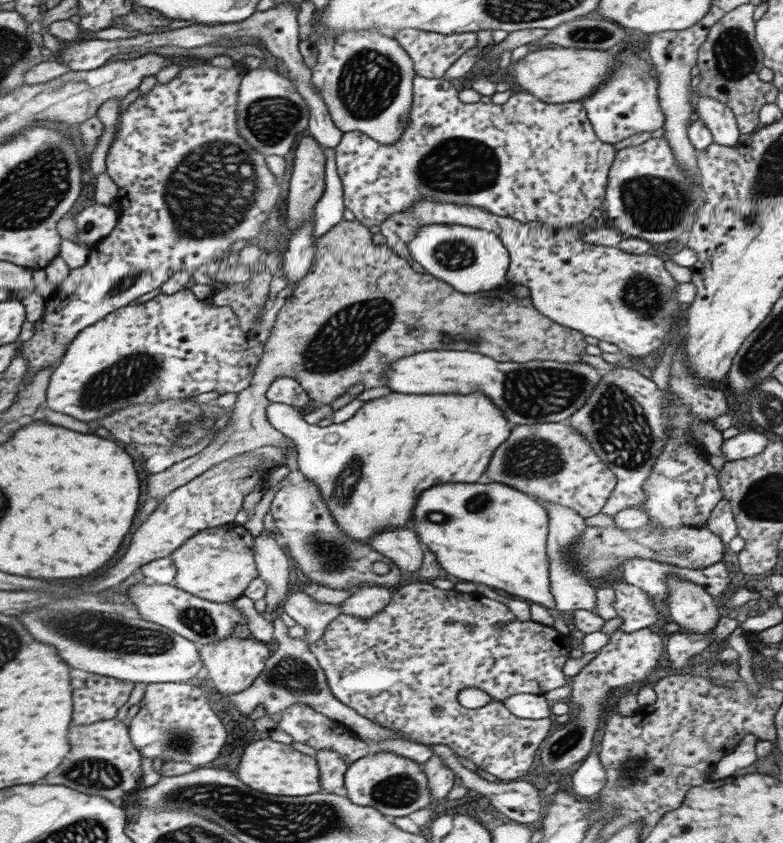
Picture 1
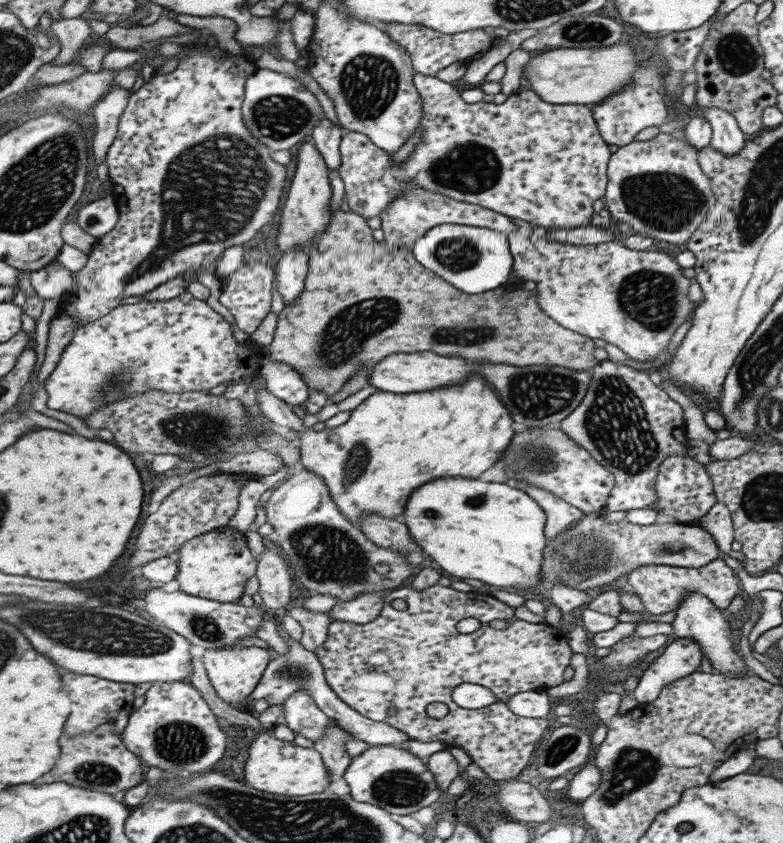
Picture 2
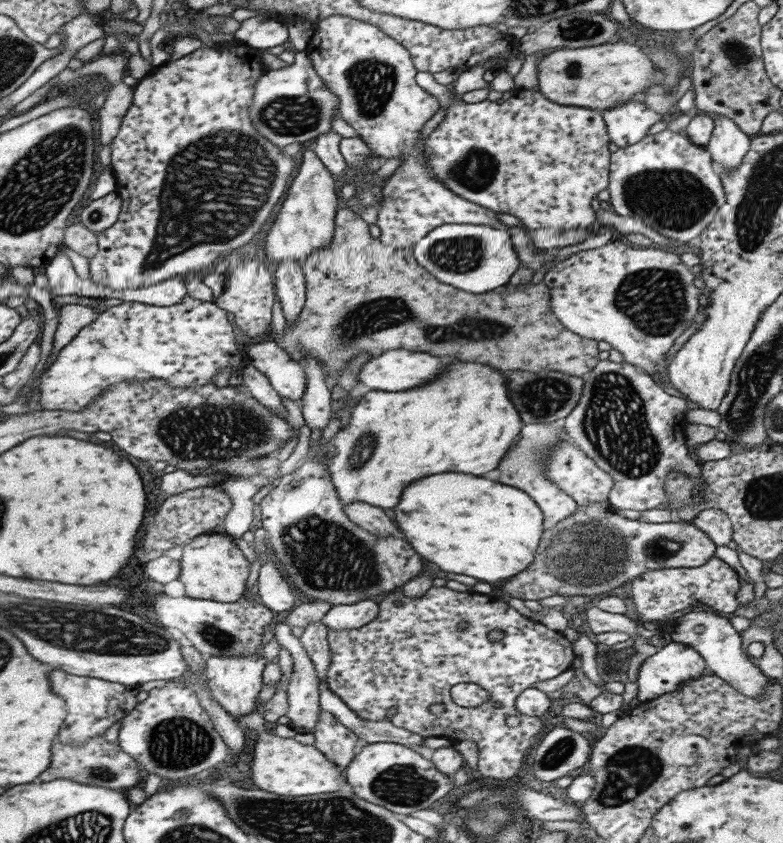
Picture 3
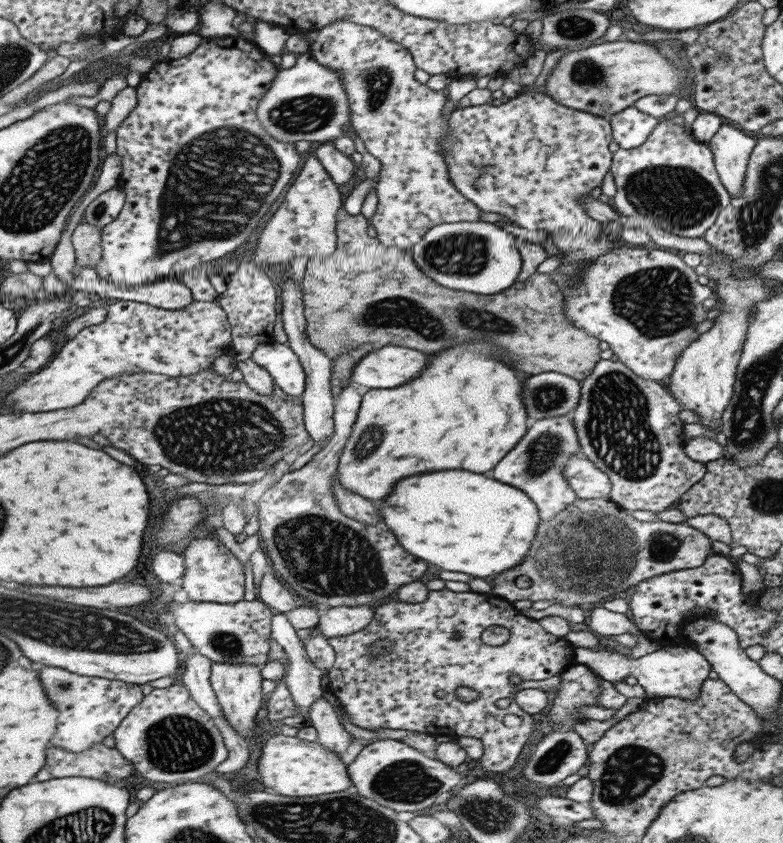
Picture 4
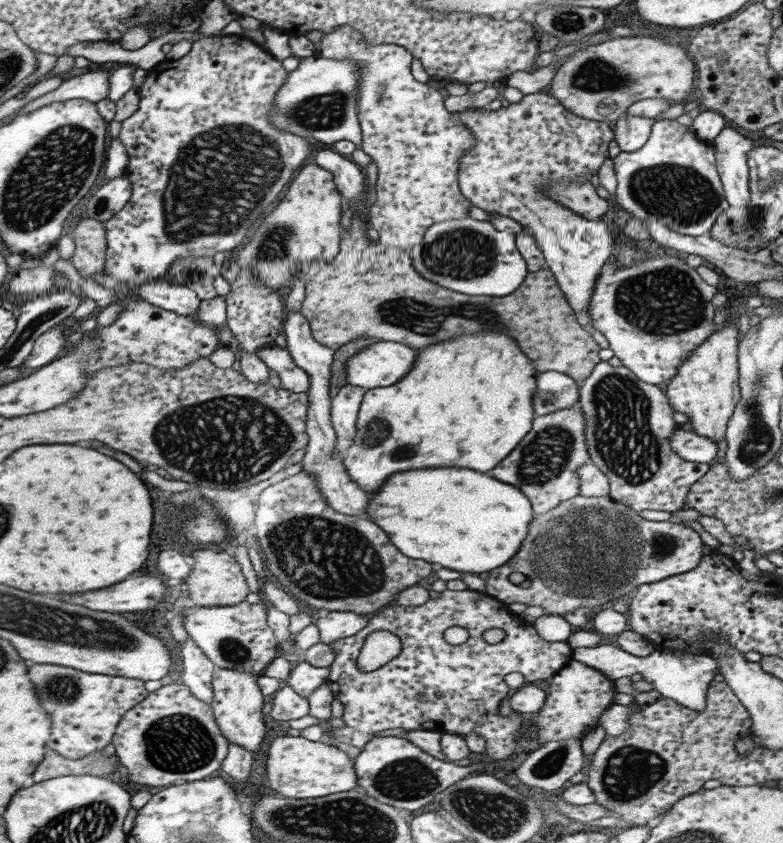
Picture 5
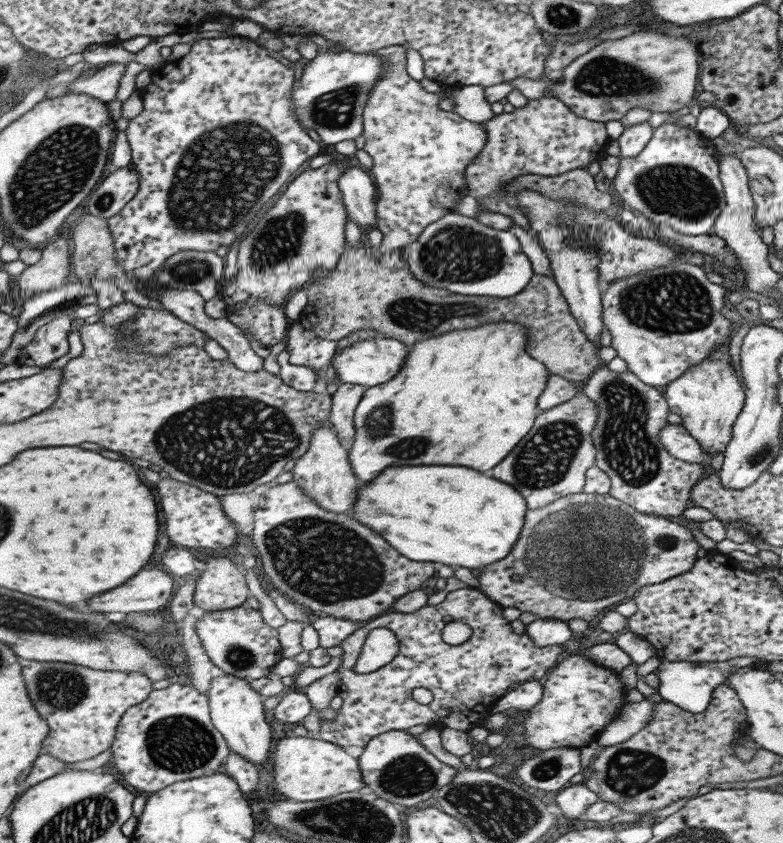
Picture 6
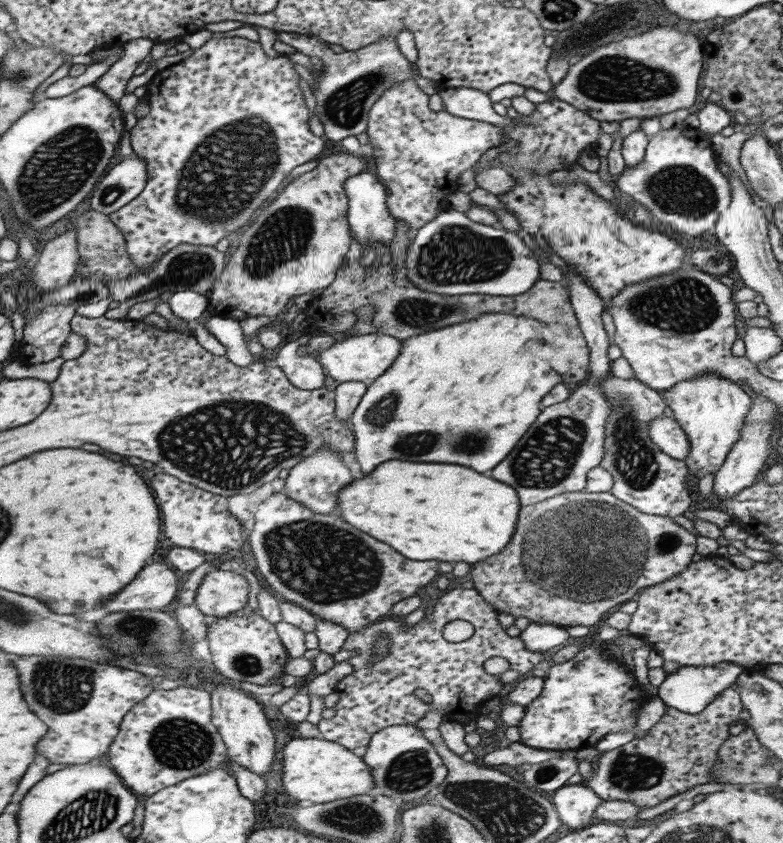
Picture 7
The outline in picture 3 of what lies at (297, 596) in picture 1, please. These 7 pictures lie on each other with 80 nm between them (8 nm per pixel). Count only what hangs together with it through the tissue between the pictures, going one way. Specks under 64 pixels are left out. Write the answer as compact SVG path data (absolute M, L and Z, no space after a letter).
M311 622L305 626L302 634L298 637L302 647L306 650L310 661L316 670L319 682L326 682L326 670L330 661L330 650L326 639L328 630L319 622Z

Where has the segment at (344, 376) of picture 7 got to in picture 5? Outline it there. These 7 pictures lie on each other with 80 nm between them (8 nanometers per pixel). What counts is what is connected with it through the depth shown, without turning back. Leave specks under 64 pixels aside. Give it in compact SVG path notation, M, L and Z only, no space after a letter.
M376 340L346 360L346 382L366 390L391 386L409 372L416 353L399 342Z

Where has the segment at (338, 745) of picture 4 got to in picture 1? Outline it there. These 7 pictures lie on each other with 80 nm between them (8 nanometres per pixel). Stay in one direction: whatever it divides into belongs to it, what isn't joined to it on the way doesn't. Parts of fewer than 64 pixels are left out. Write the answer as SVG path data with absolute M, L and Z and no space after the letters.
M321 748L315 753L318 768L319 792L333 794L337 788L344 786L345 764L337 753Z

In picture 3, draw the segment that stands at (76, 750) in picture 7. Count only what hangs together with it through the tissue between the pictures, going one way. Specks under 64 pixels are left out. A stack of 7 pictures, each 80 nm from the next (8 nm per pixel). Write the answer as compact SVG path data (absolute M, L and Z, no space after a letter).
M62 670L49 672L49 682L51 682L51 690L65 700L67 708L66 717L60 724L59 736L57 736L59 742L63 744L84 743L89 738L103 734L109 726L122 719L137 704L135 696L139 689L136 686L67 674Z

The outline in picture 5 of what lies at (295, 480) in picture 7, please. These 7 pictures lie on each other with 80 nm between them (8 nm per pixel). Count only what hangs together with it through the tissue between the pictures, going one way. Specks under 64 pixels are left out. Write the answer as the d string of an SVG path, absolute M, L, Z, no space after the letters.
M286 312L282 324L282 331L285 334L286 349L289 351L293 362L301 367L309 377L309 386L306 390L308 398L305 430L308 436L307 444L304 448L305 453L301 460L304 471L307 471L309 476L313 476L315 486L325 504L331 510L345 514L346 516L355 518L365 518L365 505L367 505L367 494L361 491L357 484L353 483L347 474L342 463L341 455L332 452L335 440L335 433L330 421L330 399L328 395L330 366L334 351L326 346L315 342L315 337L311 336L308 320L300 313Z

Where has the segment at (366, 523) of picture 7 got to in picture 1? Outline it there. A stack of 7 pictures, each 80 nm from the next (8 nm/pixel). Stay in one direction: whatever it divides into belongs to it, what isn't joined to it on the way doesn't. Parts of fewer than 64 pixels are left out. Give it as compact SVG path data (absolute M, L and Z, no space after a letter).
M439 484L427 488L417 498L413 508L411 528L417 526L421 542L435 554L439 566L465 582L485 584L489 588L509 592L513 598L535 602L545 609L555 609L555 601L550 593L548 558L546 555L548 518L542 506L535 499L527 498L520 491L503 484Z

